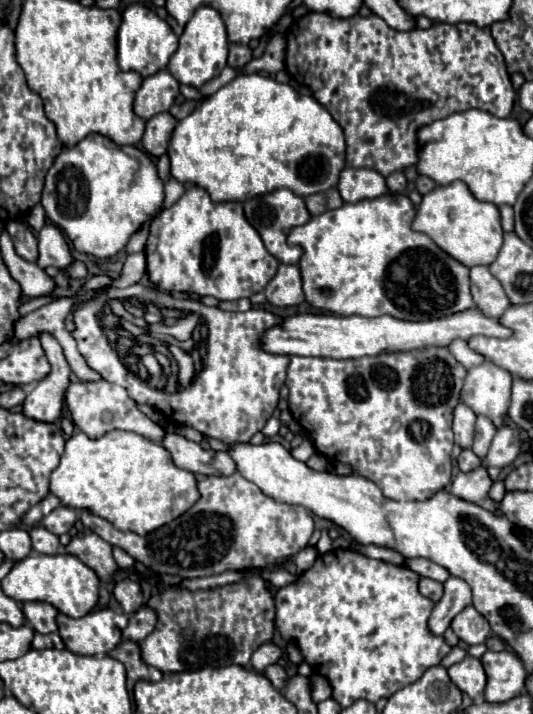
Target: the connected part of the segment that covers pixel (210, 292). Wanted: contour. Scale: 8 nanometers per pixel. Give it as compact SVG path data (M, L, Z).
M188 186L176 204L150 222L144 254L148 280L162 292L214 296L216 300L250 298L262 292L280 264L244 218L240 202L212 202L200 186Z

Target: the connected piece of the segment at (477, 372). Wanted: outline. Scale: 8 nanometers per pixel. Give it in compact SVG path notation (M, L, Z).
M482 362L468 370L460 400L468 404L476 416L488 416L496 428L502 428L504 418L508 416L510 388L510 372L492 362Z

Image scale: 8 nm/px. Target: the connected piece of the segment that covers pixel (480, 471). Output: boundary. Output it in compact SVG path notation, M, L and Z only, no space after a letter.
M480 466L476 470L472 470L472 472L458 472L454 482L452 482L450 492L454 496L460 496L462 500L480 502L482 498L488 496L490 486L492 486L492 480L490 480L486 468Z

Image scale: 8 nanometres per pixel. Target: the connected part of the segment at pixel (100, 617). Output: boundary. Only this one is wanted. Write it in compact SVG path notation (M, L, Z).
M96 608L82 618L58 614L56 622L58 634L70 652L100 656L120 644L128 616L116 614L110 608Z

